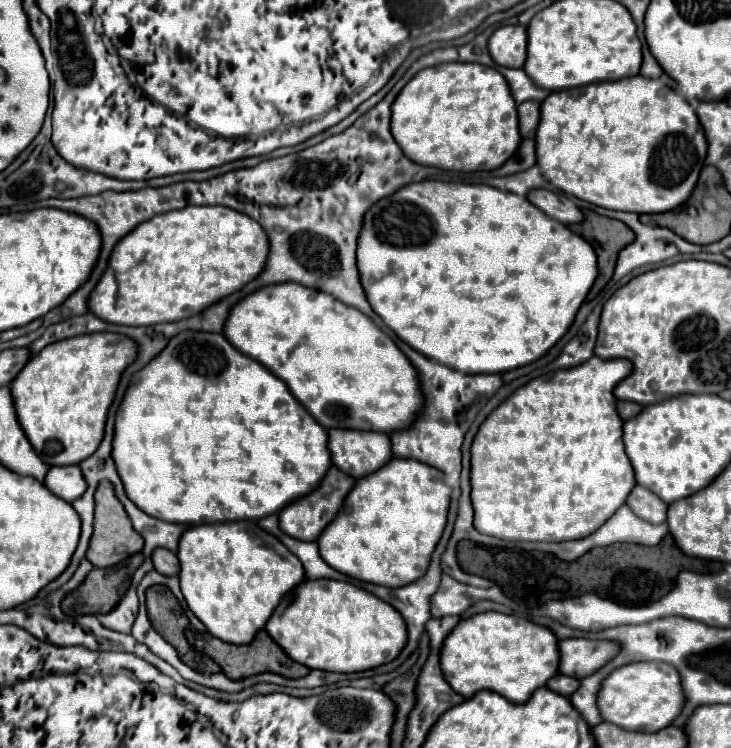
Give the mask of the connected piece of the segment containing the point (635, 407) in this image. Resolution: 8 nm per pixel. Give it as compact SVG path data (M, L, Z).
M617 402L617 412L619 412L619 416L621 416L623 420L629 420L631 416L639 414L641 408L643 408L643 406L639 406L639 404L635 404L635 402Z

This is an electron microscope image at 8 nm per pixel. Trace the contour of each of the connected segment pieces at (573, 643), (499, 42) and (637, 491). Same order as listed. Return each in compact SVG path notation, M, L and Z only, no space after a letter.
M571 638L559 640L559 674L583 678L601 668L607 660L611 660L611 644L585 640L585 638Z
M501 26L497 28L489 42L489 54L495 64L507 68L521 68L527 50L527 30L525 26Z
M639 484L627 496L627 506L633 510L633 514L637 514L639 518L643 518L651 524L665 522L667 504L663 500L659 500L651 490L647 490Z

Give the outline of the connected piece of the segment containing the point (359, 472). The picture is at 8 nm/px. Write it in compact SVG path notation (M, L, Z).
M331 428L329 452L337 468L359 480L391 458L391 440L383 432Z

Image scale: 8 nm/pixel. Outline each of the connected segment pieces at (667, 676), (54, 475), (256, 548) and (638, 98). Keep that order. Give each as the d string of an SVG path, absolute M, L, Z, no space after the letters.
M633 662L619 666L609 672L597 690L597 708L605 722L619 728L657 732L671 724L671 720L681 712L683 694L679 686L679 676L675 668L665 662Z
M53 466L49 468L45 480L45 488L49 488L55 496L73 502L85 492L85 480L79 472L79 466Z
M251 520L197 524L187 528L179 538L177 558L181 564L181 592L187 606L213 636L219 636L231 644L247 644L247 640L251 640L251 636L255 636L255 632L265 626L265 620L273 614L279 598L293 590L295 584L305 580L303 566L297 556L291 554L273 534L261 530Z
M637 74L633 78L597 82L549 94L541 102L541 120L535 134L535 154L543 176L565 194L607 210L657 214L673 210L683 200L687 200L703 168L707 140L695 112L677 92L659 80Z

